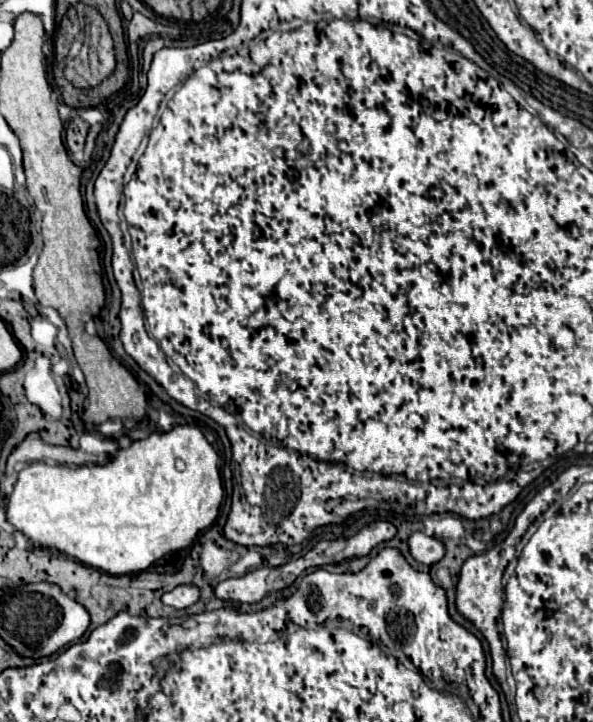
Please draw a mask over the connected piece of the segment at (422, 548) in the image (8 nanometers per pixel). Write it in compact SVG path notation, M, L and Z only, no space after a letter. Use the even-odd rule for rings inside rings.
M417 531L409 537L409 547L413 557L425 565L433 565L445 555L445 545L439 539L425 535L423 531Z

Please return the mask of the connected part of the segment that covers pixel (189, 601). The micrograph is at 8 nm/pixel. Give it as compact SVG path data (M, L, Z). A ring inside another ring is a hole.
M179 585L173 591L169 591L169 593L163 595L163 603L171 605L175 609L185 609L185 607L197 603L199 593L201 591L199 591L197 585Z

